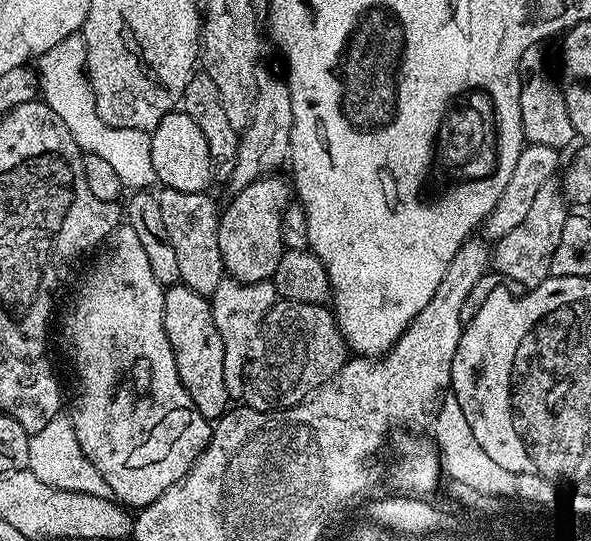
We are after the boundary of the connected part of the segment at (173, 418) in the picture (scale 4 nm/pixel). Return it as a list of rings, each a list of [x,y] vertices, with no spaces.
[[[126,222],[120,223],[119,227],[104,240],[103,247],[96,253],[97,258],[91,270],[82,278],[81,284],[77,288],[75,298],[75,312],[73,314],[73,326],[79,335],[79,340],[71,344],[71,356],[75,359],[75,376],[79,379],[79,385],[75,388],[75,409],[69,412],[73,422],[73,430],[77,434],[77,442],[81,442],[81,450],[93,466],[101,474],[101,478],[109,486],[111,496],[120,505],[132,504],[135,510],[141,509],[147,504],[154,502],[169,486],[173,486],[177,481],[184,480],[189,474],[191,467],[195,465],[195,460],[207,449],[207,444],[211,440],[213,431],[212,425],[192,406],[189,394],[185,386],[181,386],[181,378],[175,374],[175,359],[173,350],[169,346],[169,338],[165,334],[163,320],[163,285],[153,278],[153,269],[149,266],[149,258],[145,255],[145,249],[141,247],[140,240],[137,239],[137,230],[133,230]]]

